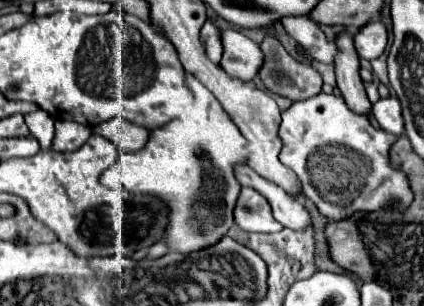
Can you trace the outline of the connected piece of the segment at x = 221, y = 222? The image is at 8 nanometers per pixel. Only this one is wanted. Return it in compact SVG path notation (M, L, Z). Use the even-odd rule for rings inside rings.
M189 73L185 83L193 93L191 113L151 129L143 149L119 153L115 165L99 177L109 189L123 187L127 193L157 195L169 209L163 241L175 253L201 251L227 235L235 225L233 209L241 191L233 167L247 165L245 153L239 153L245 149L245 137L241 137L241 131L221 109L213 93Z

